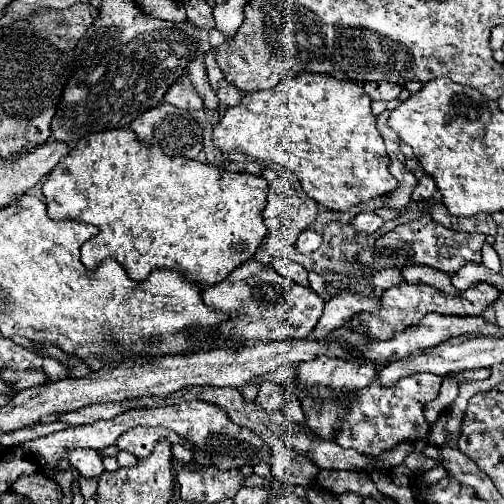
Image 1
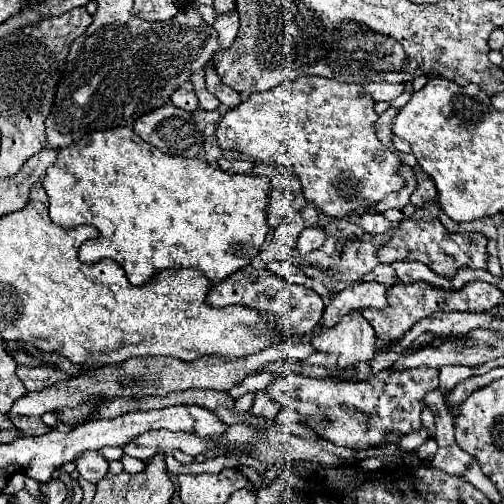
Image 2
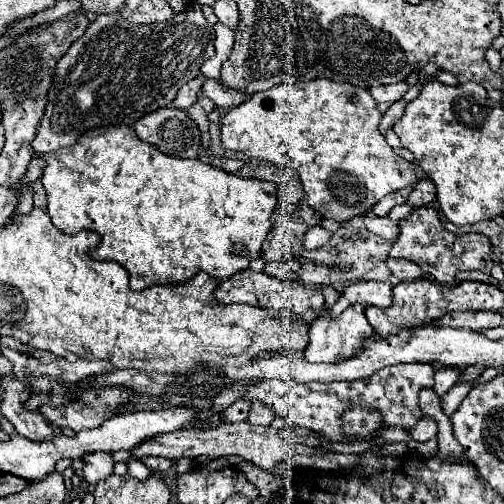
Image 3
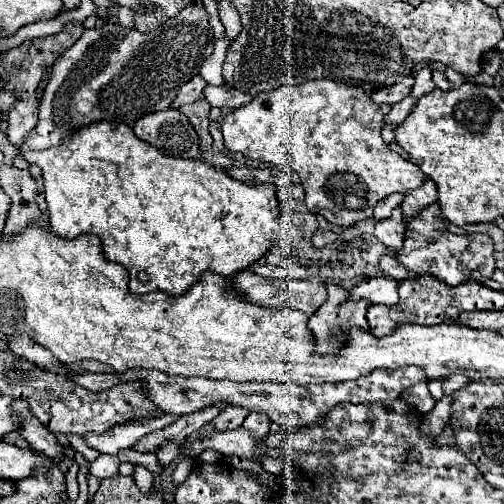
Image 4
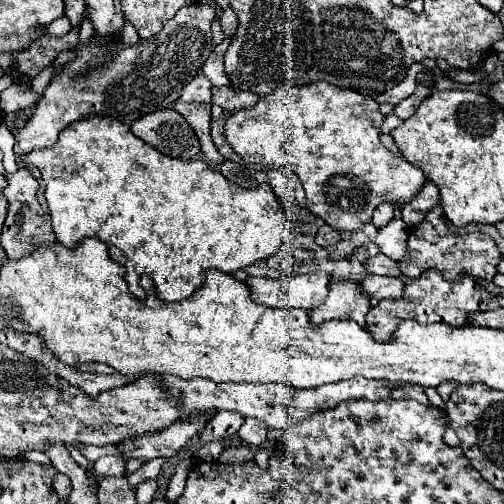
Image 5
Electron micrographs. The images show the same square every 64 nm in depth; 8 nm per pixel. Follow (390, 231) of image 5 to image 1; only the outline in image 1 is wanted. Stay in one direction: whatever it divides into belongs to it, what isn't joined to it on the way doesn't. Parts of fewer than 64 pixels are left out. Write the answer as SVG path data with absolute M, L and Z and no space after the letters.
M360 212L358 216L354 216L354 218L350 220L350 224L352 224L352 228L354 228L356 232L372 234L372 232L376 232L376 230L384 224L384 220L382 220L380 216L376 216L374 212Z

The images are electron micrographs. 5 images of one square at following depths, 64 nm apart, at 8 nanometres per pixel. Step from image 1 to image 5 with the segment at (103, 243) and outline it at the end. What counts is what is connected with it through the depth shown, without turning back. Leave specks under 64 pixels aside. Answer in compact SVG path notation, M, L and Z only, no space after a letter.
M90 116L68 126L52 148L34 150L20 160L34 164L42 172L57 241L72 248L86 236L102 240L108 246L110 258L128 270L126 282L132 292L138 292L140 276L148 274L158 298L168 302L184 300L204 282L206 270L216 268L234 274L256 260L272 256L282 244L286 210L282 210L270 184L242 188L226 180L218 170L214 172L202 160L170 158L136 138L120 120Z

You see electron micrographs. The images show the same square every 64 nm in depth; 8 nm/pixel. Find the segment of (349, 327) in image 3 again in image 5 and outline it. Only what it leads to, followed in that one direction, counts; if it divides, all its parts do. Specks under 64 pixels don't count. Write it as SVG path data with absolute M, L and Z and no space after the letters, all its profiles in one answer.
M336 282L330 284L330 294L324 304L310 312L310 322L320 326L328 320L336 318L350 318L364 324L366 312L372 308L370 300L360 296L360 286L354 282Z

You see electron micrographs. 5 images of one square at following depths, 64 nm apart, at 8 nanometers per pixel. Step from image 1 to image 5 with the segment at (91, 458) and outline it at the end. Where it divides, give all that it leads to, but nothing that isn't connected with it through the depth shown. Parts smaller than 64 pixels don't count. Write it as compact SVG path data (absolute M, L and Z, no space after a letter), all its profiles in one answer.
M102 456L94 462L94 472L98 478L104 476L122 476L124 474L124 458L118 456Z

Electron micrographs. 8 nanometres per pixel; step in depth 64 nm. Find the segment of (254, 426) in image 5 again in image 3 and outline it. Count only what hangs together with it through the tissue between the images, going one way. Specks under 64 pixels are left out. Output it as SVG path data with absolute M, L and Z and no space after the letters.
M254 402L254 404L252 404L252 410L250 410L250 414L248 414L246 420L252 422L252 424L268 426L274 418L276 418L276 414L272 412L272 408L268 408L268 406L262 404L262 402Z

